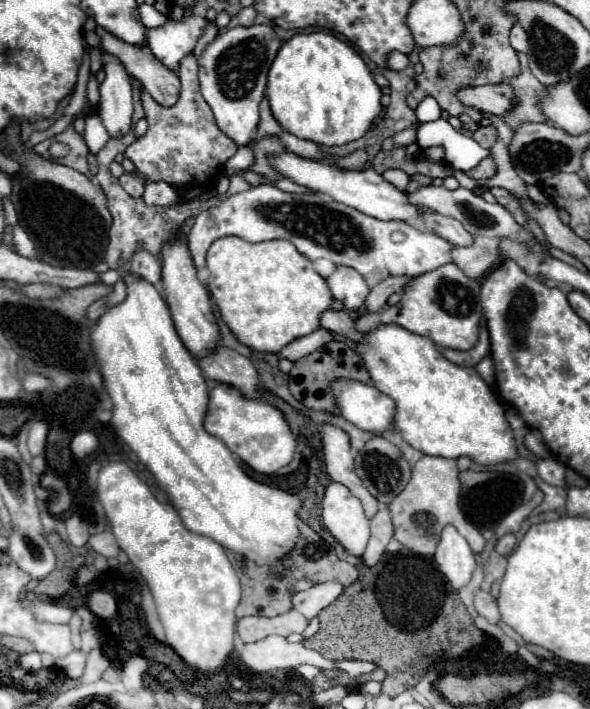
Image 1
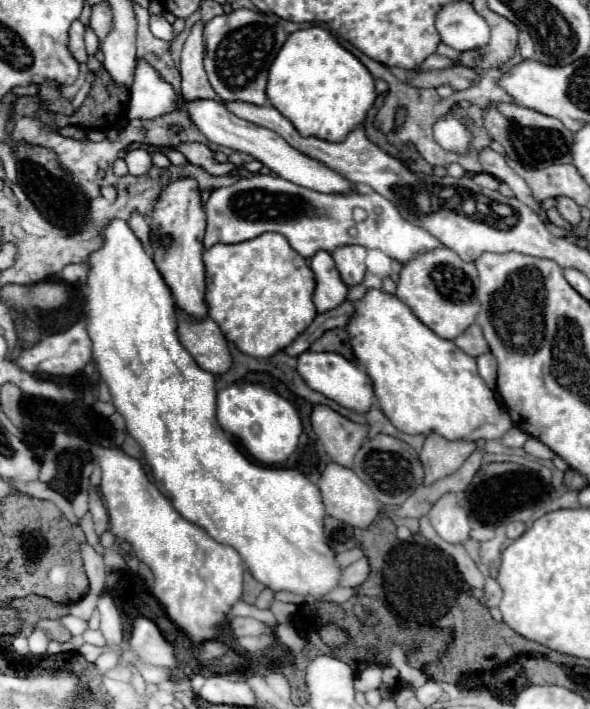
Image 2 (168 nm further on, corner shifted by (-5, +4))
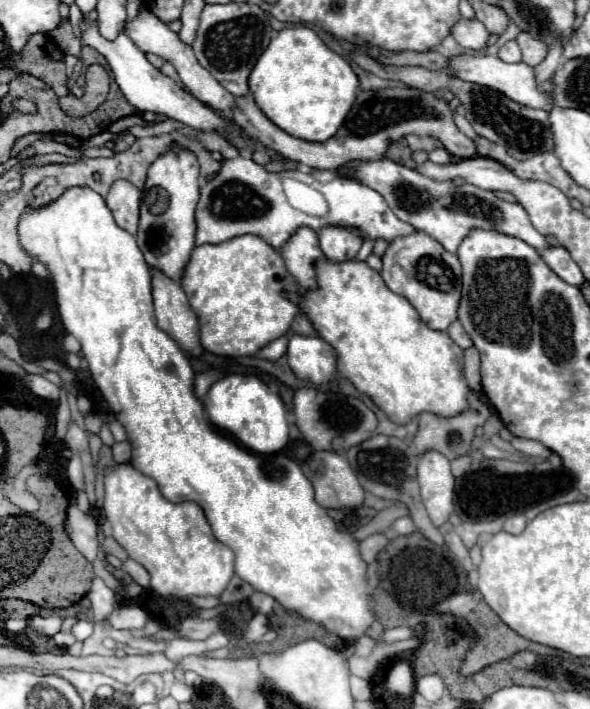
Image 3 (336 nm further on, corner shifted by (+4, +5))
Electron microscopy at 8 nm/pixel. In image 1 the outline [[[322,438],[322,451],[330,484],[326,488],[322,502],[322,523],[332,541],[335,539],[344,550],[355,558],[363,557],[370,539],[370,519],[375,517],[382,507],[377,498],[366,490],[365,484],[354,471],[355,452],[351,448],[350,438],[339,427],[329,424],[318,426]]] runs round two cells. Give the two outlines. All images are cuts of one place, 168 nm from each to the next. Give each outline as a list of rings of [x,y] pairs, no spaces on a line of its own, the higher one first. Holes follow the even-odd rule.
[[[329,424],[318,426],[318,432],[322,438],[324,462],[330,480],[348,487],[352,495],[360,500],[365,518],[373,519],[382,506],[366,490],[365,484],[354,471],[355,452],[351,448],[347,433]]]
[[[332,481],[328,484],[322,502],[322,523],[331,541],[333,537],[341,545],[339,549],[355,558],[363,557],[370,539],[370,520],[365,518],[360,500],[345,485]]]

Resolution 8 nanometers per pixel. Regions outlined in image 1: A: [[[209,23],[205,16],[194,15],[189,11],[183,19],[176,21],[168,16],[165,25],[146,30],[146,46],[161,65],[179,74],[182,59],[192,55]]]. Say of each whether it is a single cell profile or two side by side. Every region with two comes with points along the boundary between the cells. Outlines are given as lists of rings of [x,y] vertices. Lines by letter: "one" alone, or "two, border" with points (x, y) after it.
A: one

